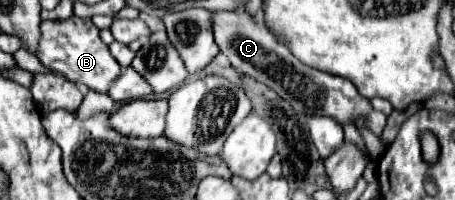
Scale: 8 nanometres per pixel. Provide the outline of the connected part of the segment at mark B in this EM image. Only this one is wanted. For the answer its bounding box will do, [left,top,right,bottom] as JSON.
[36,16,122,92]

